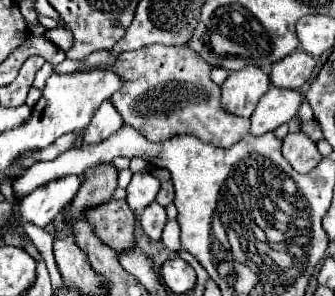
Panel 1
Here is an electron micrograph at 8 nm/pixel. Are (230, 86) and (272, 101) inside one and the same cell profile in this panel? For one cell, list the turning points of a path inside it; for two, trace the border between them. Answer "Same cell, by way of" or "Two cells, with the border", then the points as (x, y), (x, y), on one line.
Two cells, with the border (250, 119), (251, 114), (253, 114), (255, 108), (257, 107), (257, 104), (259, 103), (259, 100), (270, 90), (270, 87), (272, 85)

